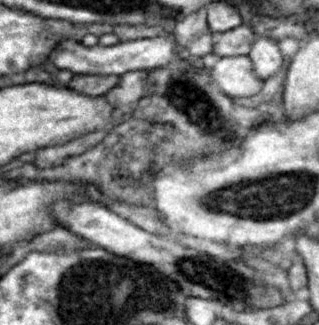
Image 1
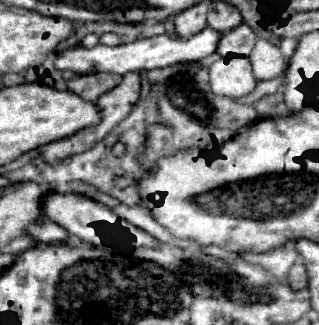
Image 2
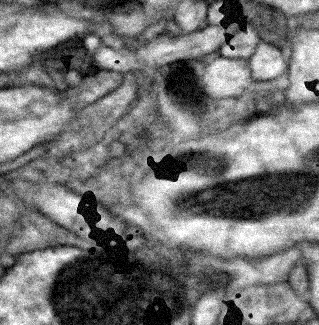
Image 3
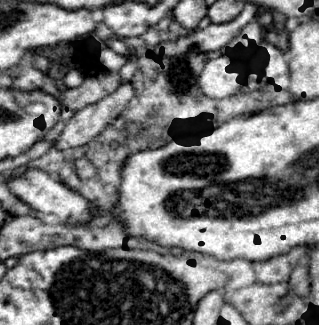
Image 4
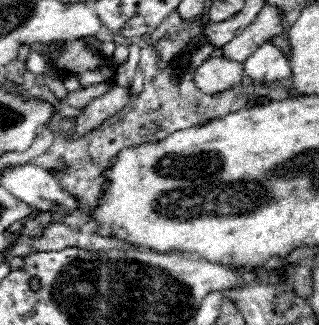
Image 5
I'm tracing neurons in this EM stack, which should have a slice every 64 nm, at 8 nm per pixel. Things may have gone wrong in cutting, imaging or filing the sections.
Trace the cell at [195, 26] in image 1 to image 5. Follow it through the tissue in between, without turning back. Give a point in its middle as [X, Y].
[193, 8]

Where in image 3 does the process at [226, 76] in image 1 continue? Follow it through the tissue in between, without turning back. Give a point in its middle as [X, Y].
[226, 78]

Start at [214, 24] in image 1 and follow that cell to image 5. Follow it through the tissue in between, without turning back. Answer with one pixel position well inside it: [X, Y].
[229, 5]

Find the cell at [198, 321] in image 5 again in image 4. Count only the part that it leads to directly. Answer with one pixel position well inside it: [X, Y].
[208, 310]

